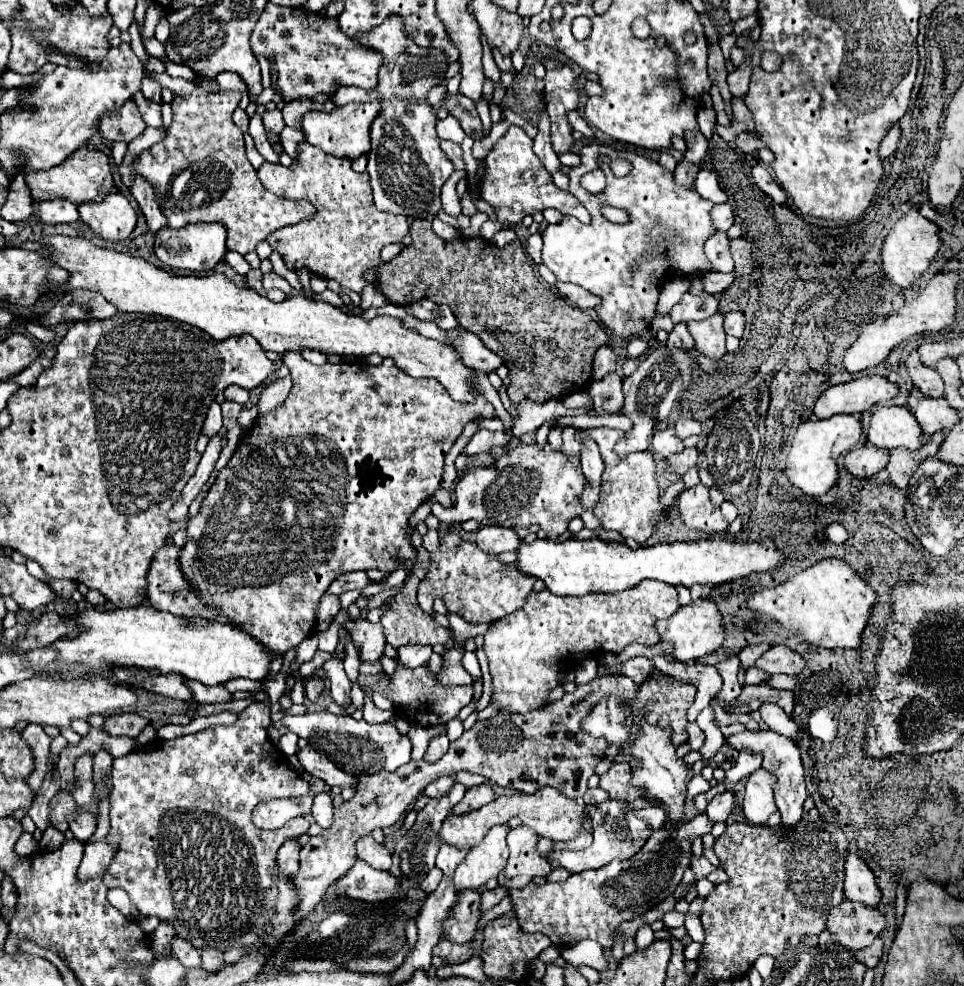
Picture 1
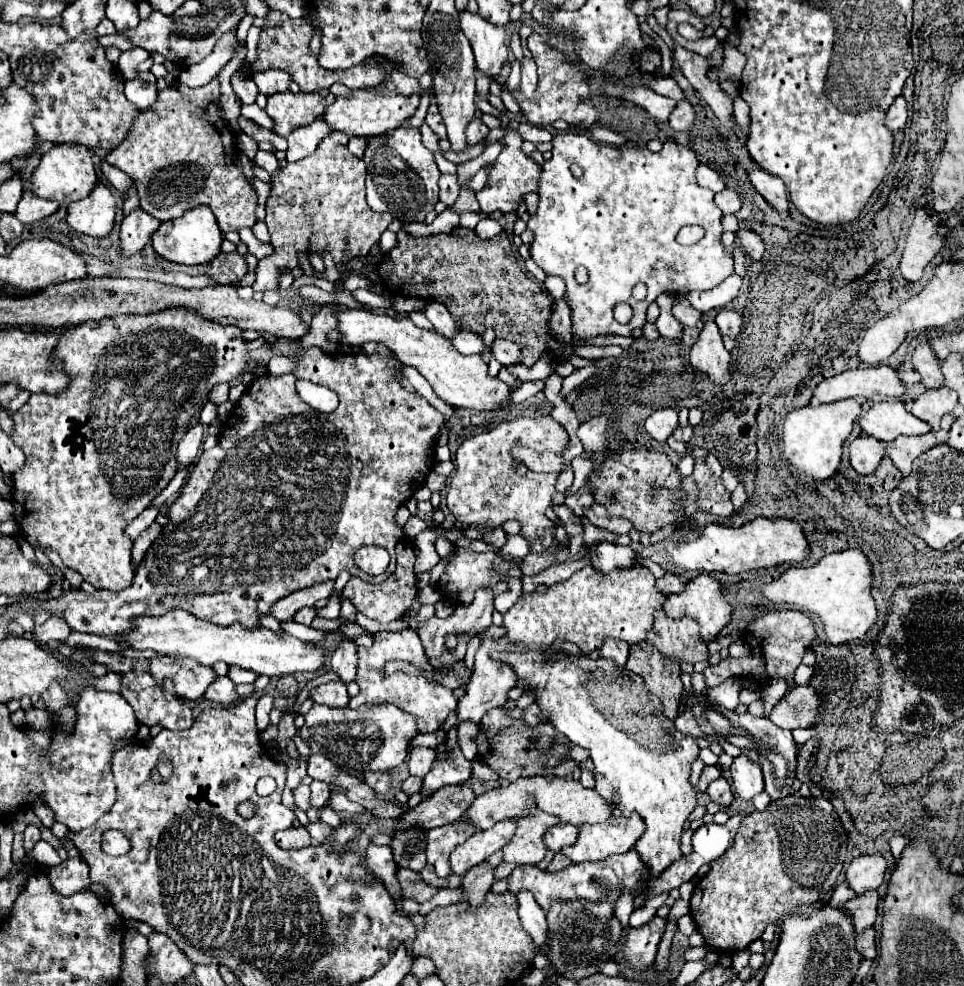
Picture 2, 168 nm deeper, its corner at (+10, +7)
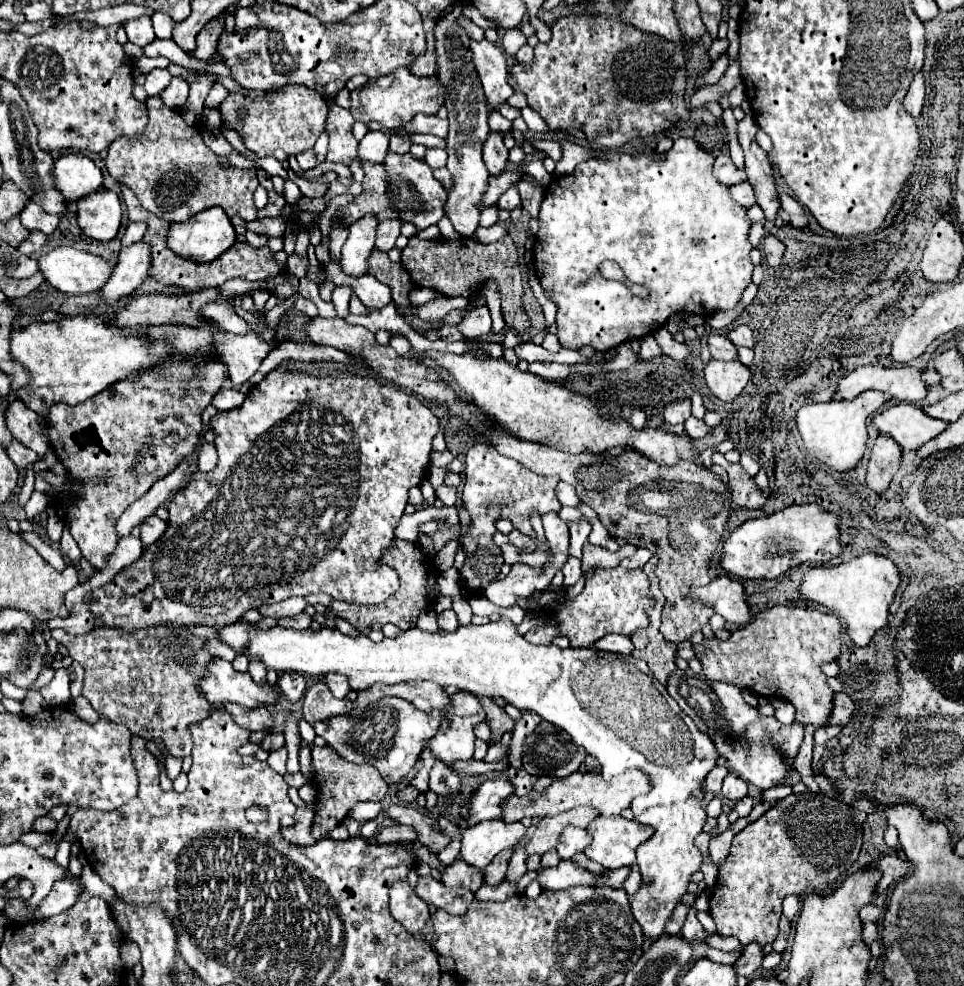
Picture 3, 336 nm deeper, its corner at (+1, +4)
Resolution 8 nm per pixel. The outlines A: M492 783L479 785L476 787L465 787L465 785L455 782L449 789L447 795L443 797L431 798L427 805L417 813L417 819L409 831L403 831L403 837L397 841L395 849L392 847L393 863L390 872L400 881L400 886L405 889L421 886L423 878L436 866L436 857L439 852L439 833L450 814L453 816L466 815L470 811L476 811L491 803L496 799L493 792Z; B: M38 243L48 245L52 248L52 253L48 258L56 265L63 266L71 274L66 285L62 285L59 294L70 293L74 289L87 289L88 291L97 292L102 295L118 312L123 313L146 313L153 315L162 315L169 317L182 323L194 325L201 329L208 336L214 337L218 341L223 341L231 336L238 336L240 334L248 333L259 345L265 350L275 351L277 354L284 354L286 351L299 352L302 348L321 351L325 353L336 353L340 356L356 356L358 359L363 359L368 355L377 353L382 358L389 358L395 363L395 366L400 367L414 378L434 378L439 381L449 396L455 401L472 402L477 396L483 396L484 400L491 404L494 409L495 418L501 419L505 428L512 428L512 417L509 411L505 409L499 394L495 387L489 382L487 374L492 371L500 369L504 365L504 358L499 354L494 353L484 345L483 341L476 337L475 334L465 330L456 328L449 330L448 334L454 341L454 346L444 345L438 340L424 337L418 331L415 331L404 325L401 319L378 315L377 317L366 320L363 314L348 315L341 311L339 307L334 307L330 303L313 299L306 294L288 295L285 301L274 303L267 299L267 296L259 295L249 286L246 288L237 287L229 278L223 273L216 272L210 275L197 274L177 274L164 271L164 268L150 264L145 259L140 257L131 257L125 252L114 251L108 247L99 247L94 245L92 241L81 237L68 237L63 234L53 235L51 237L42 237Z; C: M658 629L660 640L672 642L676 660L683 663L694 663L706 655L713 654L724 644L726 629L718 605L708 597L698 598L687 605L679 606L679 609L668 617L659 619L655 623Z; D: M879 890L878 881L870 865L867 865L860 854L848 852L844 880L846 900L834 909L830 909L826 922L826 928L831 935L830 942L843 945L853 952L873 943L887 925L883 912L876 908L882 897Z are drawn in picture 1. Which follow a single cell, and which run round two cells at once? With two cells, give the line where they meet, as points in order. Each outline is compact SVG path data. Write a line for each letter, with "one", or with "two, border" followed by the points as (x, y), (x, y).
A: two, border (468, 788), (450, 809), (450, 813)
B: two, border (454, 346), (460, 358), (471, 368), (478, 368), (488, 373)
C: one
D: two, border (846, 900), (869, 904), (875, 908)

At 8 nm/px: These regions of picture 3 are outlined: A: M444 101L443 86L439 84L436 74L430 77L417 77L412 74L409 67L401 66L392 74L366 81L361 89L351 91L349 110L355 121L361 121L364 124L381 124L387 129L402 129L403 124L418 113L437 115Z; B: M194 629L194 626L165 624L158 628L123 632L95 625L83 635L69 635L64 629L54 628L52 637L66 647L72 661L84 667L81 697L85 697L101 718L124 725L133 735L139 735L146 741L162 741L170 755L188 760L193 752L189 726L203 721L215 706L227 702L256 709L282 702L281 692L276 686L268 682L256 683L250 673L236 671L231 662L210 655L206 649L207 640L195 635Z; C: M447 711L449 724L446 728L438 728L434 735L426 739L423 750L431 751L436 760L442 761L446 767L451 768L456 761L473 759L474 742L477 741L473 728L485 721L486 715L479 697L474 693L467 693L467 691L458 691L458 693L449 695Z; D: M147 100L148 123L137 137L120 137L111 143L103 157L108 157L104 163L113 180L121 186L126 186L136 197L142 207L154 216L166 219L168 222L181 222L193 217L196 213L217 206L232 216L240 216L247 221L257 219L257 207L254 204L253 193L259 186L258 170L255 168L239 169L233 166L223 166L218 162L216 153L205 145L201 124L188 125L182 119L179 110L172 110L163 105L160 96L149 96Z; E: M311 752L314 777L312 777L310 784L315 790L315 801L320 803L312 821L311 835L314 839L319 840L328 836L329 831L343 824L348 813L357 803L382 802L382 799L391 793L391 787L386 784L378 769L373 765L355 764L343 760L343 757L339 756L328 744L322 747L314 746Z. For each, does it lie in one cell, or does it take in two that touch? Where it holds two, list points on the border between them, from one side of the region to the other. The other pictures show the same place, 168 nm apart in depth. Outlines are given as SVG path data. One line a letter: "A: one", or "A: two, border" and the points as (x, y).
A: one
B: two, border (216, 658), (213, 658), (206, 664), (206, 672), (198, 684), (202, 694), (215, 705)
C: one
D: one
E: one

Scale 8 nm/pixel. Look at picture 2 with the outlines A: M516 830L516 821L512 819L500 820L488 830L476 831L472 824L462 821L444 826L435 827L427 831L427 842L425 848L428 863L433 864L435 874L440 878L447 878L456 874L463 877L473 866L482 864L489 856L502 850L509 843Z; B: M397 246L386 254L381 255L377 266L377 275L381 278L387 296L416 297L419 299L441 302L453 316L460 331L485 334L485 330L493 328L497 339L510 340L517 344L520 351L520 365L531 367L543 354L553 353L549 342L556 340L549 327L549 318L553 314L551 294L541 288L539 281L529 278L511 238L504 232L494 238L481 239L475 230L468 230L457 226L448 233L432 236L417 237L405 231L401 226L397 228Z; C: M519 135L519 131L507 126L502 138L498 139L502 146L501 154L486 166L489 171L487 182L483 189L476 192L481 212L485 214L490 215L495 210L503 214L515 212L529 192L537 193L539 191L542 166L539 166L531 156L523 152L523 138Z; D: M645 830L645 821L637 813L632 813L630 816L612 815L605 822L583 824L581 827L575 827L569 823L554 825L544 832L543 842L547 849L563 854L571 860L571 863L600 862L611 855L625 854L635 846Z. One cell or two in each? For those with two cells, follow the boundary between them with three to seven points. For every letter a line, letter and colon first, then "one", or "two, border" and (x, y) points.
A: two, border (475, 830), (450, 853), (448, 861), (453, 873)
B: one
C: one
D: two, border (578, 827), (577, 837), (574, 842), (571, 845), (566, 845), (560, 852)

